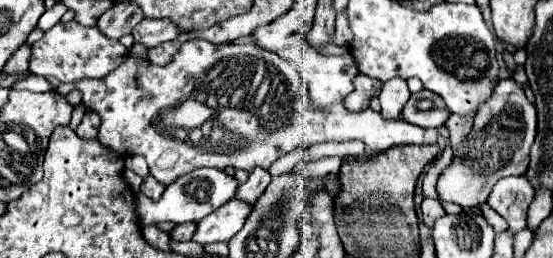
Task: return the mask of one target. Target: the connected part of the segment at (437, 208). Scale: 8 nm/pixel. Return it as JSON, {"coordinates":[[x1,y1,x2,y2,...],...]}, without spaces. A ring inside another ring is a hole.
{"coordinates":[[423,196,421,212,423,212,423,222,425,222,429,228,433,226,433,220,437,220,437,218,441,218,441,216,445,214,441,200,439,200,439,198,429,198,429,196]]}

